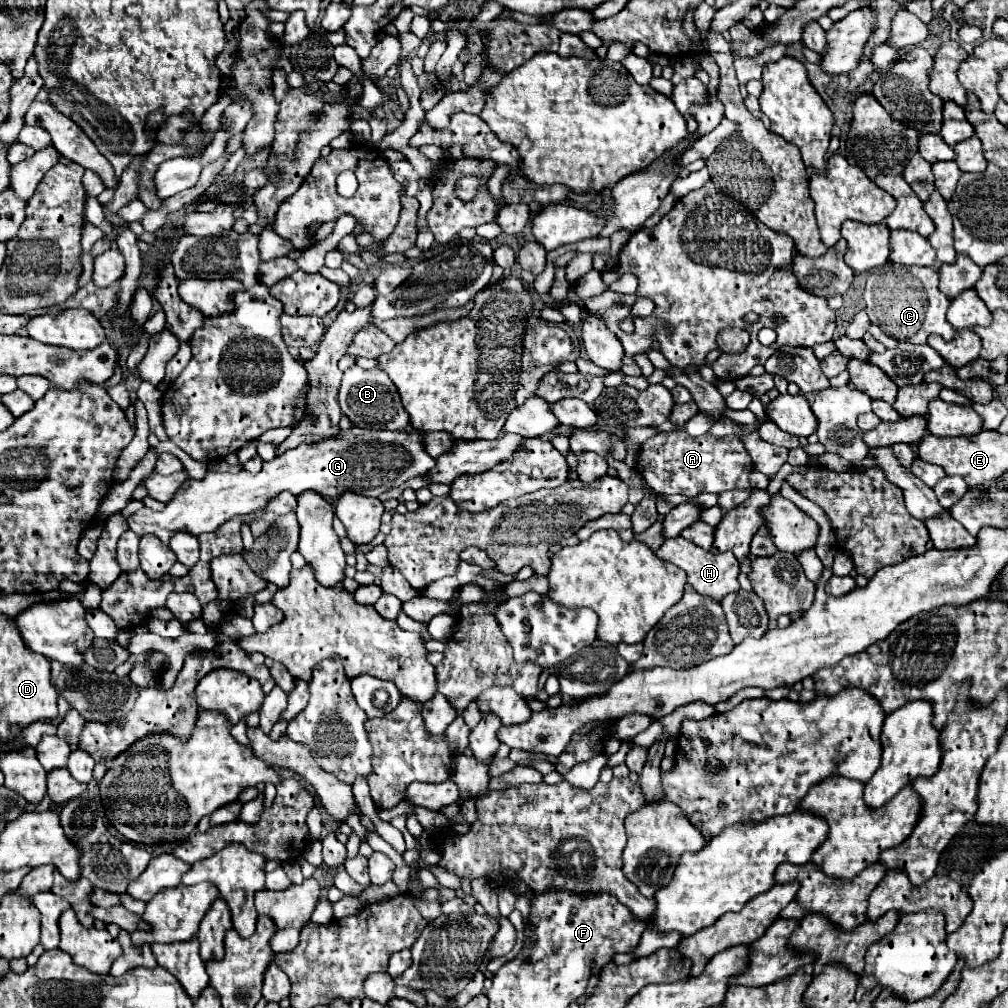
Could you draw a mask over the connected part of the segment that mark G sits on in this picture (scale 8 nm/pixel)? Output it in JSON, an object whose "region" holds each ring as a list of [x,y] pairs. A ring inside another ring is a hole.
{"region":[[[351,427],[341,431],[335,439],[323,439],[323,443],[301,443],[299,447],[277,455],[273,461],[265,461],[257,475],[241,469],[237,475],[209,471],[205,479],[187,479],[187,483],[179,487],[179,495],[175,495],[163,511],[157,513],[143,507],[141,511],[129,515],[127,523],[139,537],[153,533],[163,543],[169,543],[171,535],[177,531],[187,531],[197,537],[217,531],[235,515],[267,507],[271,497],[281,491],[299,495],[311,489],[321,493],[325,499],[337,499],[347,491],[379,497],[391,487],[403,485],[411,477],[427,475],[431,467],[435,467],[435,459],[431,459],[423,447],[423,431],[371,431]]]}

